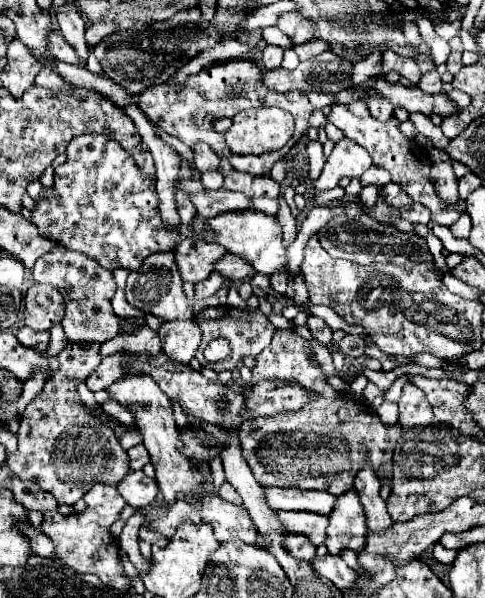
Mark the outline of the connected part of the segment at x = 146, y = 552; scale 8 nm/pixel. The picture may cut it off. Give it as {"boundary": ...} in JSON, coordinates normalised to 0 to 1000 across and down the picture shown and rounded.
{"boundary":[[[289,885],[289,898],[285,898],[285,911],[289,911],[289,925],[297,935],[309,935],[309,915],[326,911],[338,915],[346,908],[346,901],[338,901],[330,891],[305,888],[305,885]]]}

